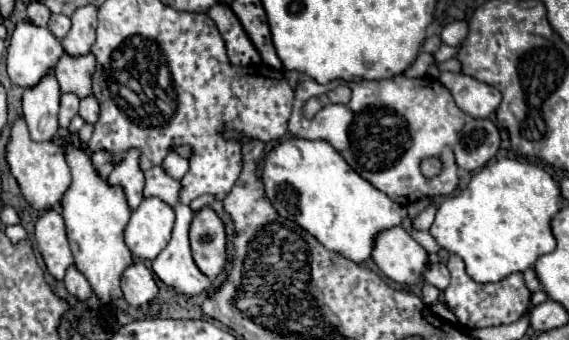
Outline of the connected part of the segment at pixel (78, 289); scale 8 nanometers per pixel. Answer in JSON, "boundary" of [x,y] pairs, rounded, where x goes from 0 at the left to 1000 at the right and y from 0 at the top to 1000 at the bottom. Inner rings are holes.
{"boundary":[[[134,776],[120,782],[116,812],[112,812],[112,841],[116,841],[116,853],[120,853],[123,865],[130,865],[130,871],[141,876],[141,882],[158,876],[158,865],[162,865],[158,829],[155,829],[155,824],[148,818],[148,806],[134,788]]]}

